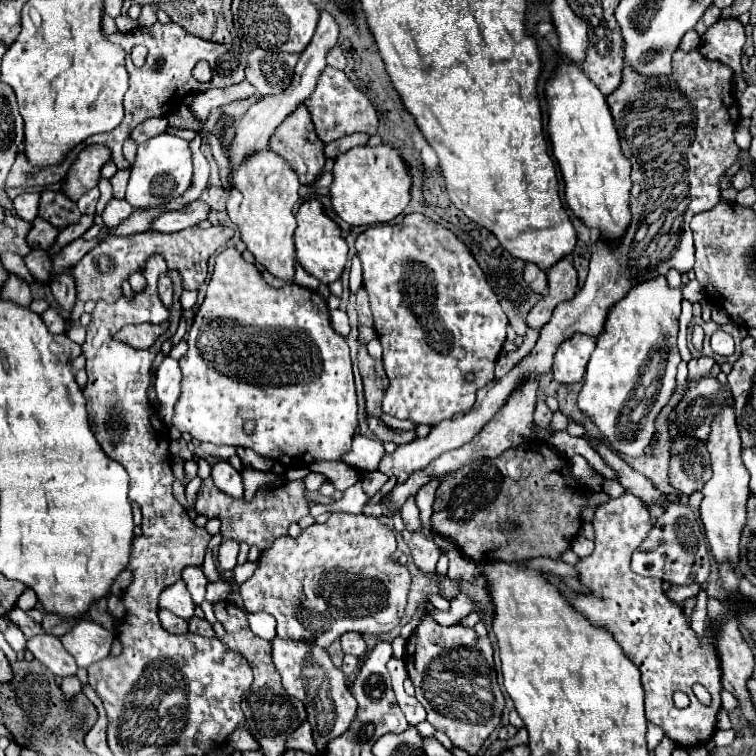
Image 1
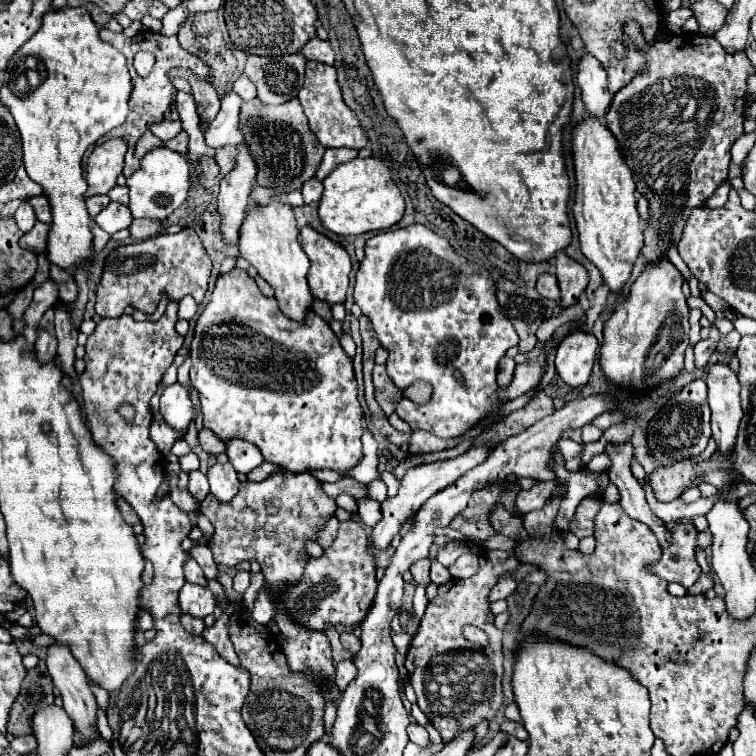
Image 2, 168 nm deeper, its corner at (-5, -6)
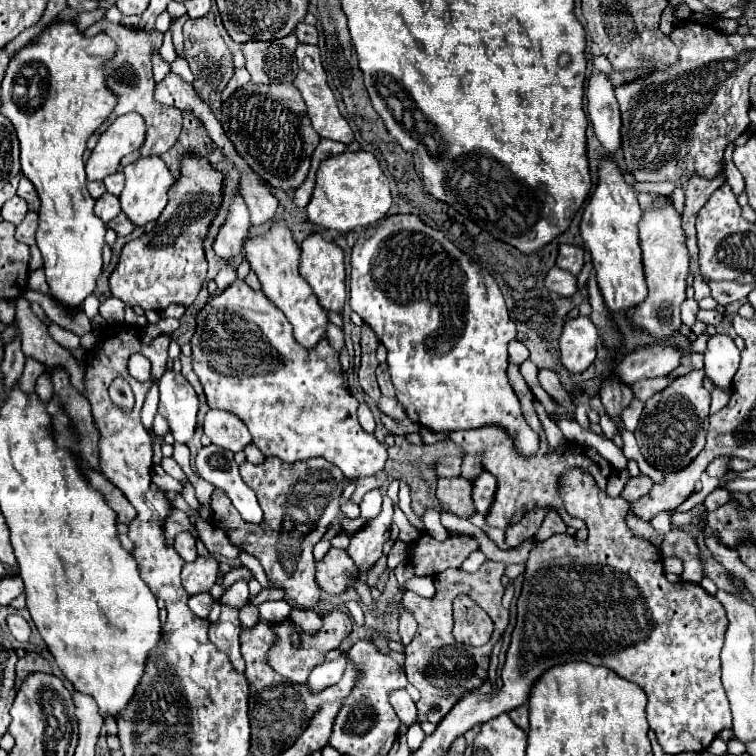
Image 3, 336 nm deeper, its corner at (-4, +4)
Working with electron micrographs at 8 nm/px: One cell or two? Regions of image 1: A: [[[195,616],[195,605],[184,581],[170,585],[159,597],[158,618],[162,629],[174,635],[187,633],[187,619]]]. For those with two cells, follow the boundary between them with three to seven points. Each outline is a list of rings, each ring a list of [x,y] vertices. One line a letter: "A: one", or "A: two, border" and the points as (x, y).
A: two, border (159, 609), (169, 609), (175, 615), (186, 620)

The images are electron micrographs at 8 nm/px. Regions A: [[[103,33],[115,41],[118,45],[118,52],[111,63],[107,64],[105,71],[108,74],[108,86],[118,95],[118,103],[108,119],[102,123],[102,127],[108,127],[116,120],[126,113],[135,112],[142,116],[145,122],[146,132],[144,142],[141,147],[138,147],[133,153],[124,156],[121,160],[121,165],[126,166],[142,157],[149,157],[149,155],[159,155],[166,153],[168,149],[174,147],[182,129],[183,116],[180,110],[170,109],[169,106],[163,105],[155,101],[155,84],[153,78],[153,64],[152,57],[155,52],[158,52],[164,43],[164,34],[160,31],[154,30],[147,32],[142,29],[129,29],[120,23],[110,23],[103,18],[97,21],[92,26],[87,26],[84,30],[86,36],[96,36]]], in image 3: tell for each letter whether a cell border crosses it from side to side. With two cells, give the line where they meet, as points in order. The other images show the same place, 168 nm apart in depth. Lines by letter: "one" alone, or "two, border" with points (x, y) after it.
A: one

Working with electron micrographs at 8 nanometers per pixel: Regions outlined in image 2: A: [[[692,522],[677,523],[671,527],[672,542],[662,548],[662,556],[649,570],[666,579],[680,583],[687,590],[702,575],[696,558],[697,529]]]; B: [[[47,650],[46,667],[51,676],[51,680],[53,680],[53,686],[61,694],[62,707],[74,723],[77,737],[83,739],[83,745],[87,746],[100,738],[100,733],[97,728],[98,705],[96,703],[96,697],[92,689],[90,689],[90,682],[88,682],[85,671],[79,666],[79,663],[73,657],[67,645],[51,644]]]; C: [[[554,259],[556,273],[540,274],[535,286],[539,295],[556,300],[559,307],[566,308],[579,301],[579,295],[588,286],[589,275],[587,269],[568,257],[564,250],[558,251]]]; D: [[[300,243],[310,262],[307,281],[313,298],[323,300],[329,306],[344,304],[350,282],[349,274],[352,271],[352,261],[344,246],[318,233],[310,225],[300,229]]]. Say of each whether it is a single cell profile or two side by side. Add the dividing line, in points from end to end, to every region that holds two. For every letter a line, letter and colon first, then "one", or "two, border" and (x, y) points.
A: one
B: one
C: two, border (555, 273), (560, 292), (558, 301)
D: one

